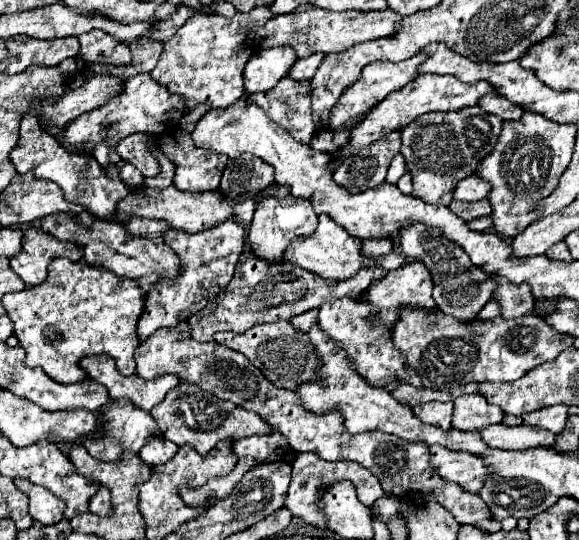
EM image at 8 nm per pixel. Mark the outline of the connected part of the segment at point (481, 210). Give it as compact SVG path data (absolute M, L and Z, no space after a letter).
M453 200L449 204L449 210L453 210L453 214L457 214L459 218L463 218L465 222L477 218L477 216L485 216L491 214L493 208L489 204L489 200L479 200L479 202L461 202L461 200Z

